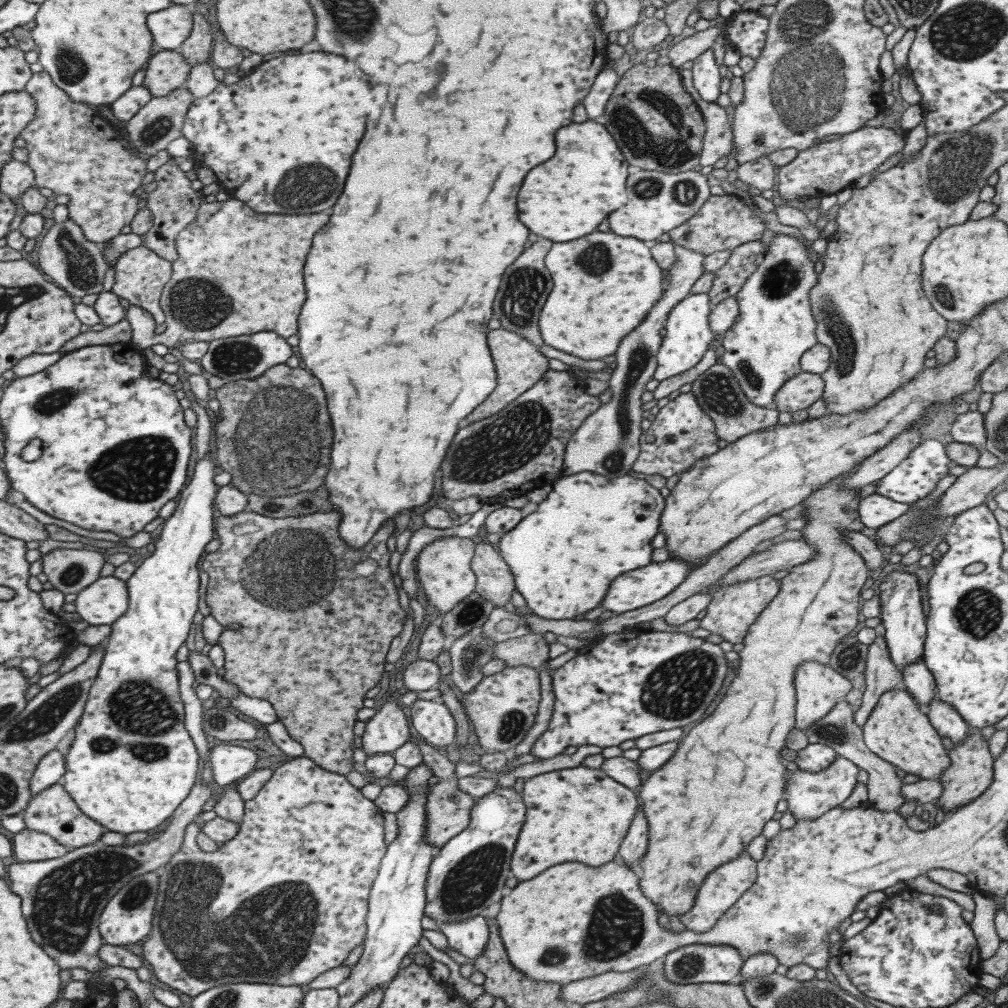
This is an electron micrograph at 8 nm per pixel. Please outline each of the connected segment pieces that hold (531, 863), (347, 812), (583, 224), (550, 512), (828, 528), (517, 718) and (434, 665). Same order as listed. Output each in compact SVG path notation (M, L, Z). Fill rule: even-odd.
M581 765L526 779L520 797L525 807L525 816L509 861L510 872L517 880L529 880L545 868L561 862L581 862L595 868L617 859L619 845L638 808L630 788L607 777L600 769L587 769Z
M303 755L300 757L291 758L290 761L283 763L282 765L273 770L273 775L269 777L263 786L253 795L248 801L244 802L244 813L242 820L240 822L239 830L237 834L231 840L223 843L220 848L216 848L213 852L203 852L198 847L196 843L196 834L198 833L198 828L195 824L187 825L184 828L184 835L182 836L182 843L180 847L171 855L171 858L158 869L154 870L154 873L158 876L159 886L157 891L157 896L155 899L155 906L153 909L153 916L151 917L151 928L148 932L147 938L145 938L145 943L141 944L141 952L143 953L143 961L149 964L151 972L155 975L155 978L161 984L165 984L172 989L179 991L179 993L185 994L189 997L198 996L201 992L205 990L214 988L215 986L221 986L224 983L234 984L234 983L252 983L252 984L271 984L271 985L299 985L301 987L306 986L314 980L315 977L319 976L323 972L327 972L330 968L335 968L342 964L345 957L352 951L352 948L362 944L365 934L365 915L367 912L368 896L370 891L370 886L372 880L377 874L380 860L386 851L386 844L383 841L383 817L382 812L373 804L373 801L368 800L363 797L359 790L353 787L347 782L344 776L341 774L335 774L335 772L327 772L323 770L318 764L315 764L310 758Z
M594 120L559 128L555 146L559 148L555 156L531 168L523 178L517 194L517 216L533 234L551 242L569 242L593 232L609 212L625 204L623 182L627 178L627 162L607 130ZM557 186L561 192L559 196Z
M578 472L569 476L561 475L551 485L551 491L545 496L544 500L537 505L537 510L527 516L524 516L518 525L501 536L497 550L499 557L507 564L509 573L512 575L514 589L525 600L525 609L547 620L563 620L572 619L577 614L585 614L591 608L595 608L599 604L599 600L603 598L607 586L611 584L611 580L627 570L635 570L641 568L651 561L651 540L658 532L659 514L664 508L664 498L661 497L659 491L647 484L645 479L635 479L629 475L618 476L617 478L605 478L593 472Z
M850 468L847 472L838 474L834 479L829 479L823 486L815 489L815 492L811 492L811 496L807 496L806 500L803 500L803 519L807 521L804 528L801 529L801 538L807 543L807 545L815 549L815 558L803 562L803 564L797 564L788 570L787 575L783 576L779 583L779 590L776 595L766 604L766 607L758 614L758 617L753 621L750 628L747 628L747 634L743 638L743 648L738 652L738 660L736 661L734 668L734 676L729 682L725 693L719 703L715 706L715 709L707 716L703 718L697 726L693 726L691 730L685 734L685 737L681 742L678 742L678 747L675 752L667 759L667 762L658 764L656 770L650 774L649 778L644 780L639 786L639 798L642 806L642 813L644 814L645 820L647 821L647 841L646 851L643 856L640 856L638 860L638 872L641 872L641 878L638 879L639 890L646 896L655 906L657 910L663 910L668 916L679 916L681 913L687 912L688 908L691 908L695 893L699 888L700 882L703 880L703 876L717 868L719 864L732 861L741 851L745 851L747 843L757 836L762 829L762 826L773 818L775 814L775 804L779 800L785 798L786 794L786 780L783 773L785 768L781 763L781 757L779 750L784 747L786 736L794 732L794 706L795 706L795 691L794 691L794 674L795 669L800 665L800 662L810 660L811 662L818 662L819 664L828 664L830 654L833 649L837 647L837 644L848 635L854 633L860 624L857 622L857 614L860 613L860 592L859 589L863 586L863 582L867 579L867 569L861 556L856 553L855 550L849 544L843 542L843 531L851 531L851 533L860 534L863 530L863 524L857 514L857 506L861 497L857 496L858 489L844 489L842 487L842 480L853 474L856 468Z
M530 666L505 667L483 677L468 693L459 694L457 698L476 744L485 752L504 752L519 744L534 723L540 701L538 669Z
M419 658L410 662L401 674L403 688L406 691L413 690L419 693L435 686L441 676L438 664L439 660L428 661Z

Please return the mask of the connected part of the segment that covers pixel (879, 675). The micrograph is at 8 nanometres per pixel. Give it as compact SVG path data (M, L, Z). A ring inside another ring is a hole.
M878 629L874 642L868 645L864 666L865 688L861 704L855 708L854 723L862 727L871 714L877 699L888 690L901 685L902 674L894 667L889 658L884 638Z

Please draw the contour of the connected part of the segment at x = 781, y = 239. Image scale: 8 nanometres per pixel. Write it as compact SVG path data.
M774 233L772 238L770 238L770 244L764 248L762 261L756 266L756 269L749 274L745 279L745 282L741 285L741 290L737 292L735 296L735 301L737 301L738 306L738 315L736 316L735 322L724 332L721 336L721 346L723 346L723 354L719 356L720 363L723 366L726 366L731 374L735 377L735 380L738 382L740 389L743 391L745 398L748 401L751 401L751 404L754 404L758 407L771 408L774 406L772 404L773 395L779 390L779 387L787 382L792 376L795 376L797 373L801 372L800 361L801 355L808 349L811 348L814 344L817 344L816 336L814 335L814 330L816 327L814 316L811 314L811 305L807 294L809 290L813 288L815 281L818 279L818 274L815 273L813 269L813 264L807 255L808 246L811 242L802 243L797 238L793 238L787 234Z

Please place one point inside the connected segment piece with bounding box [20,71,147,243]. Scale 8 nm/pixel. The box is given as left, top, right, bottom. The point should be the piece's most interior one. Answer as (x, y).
(72, 150)

